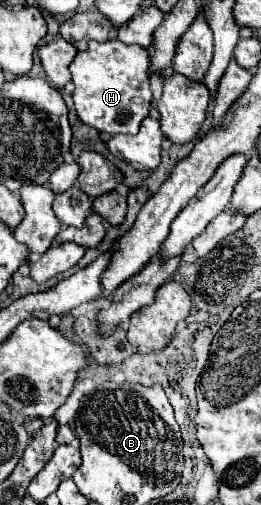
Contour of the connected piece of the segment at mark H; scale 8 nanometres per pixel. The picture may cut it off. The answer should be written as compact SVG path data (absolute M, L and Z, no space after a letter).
M118 39L96 43L90 41L86 51L76 53L70 65L74 89L74 105L80 121L108 133L108 135L136 135L140 123L148 117L152 93L148 87L150 55L148 49L138 45L126 45Z

